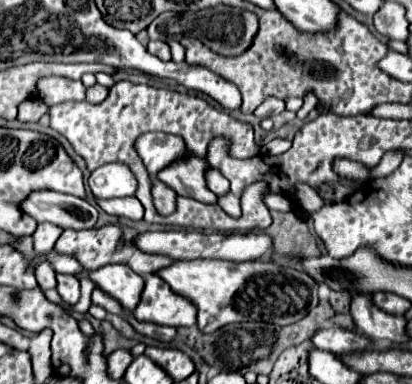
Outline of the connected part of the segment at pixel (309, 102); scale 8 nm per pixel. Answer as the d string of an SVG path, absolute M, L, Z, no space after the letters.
M308 91L302 99L304 99L304 105L302 105L300 111L298 111L298 117L300 117L300 119L304 119L304 117L316 107L316 103L318 103L318 97L314 95L314 91Z

